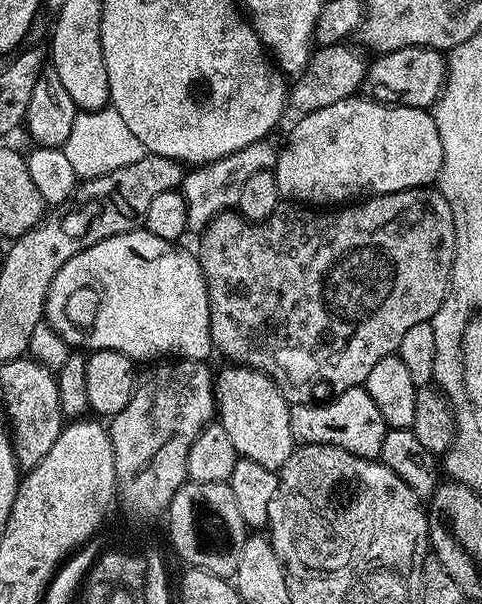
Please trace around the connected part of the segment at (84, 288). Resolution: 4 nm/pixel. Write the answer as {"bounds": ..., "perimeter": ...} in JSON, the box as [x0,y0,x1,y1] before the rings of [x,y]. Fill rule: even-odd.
{"bounds":[45,228,212,359],"perimeter":[[[145,228],[137,229],[87,244],[63,263],[46,288],[45,324],[70,347],[87,345],[90,351],[115,349],[131,359],[166,359],[171,355],[178,359],[209,358],[212,353],[210,304],[197,256],[177,249],[177,244],[165,241]]]}

